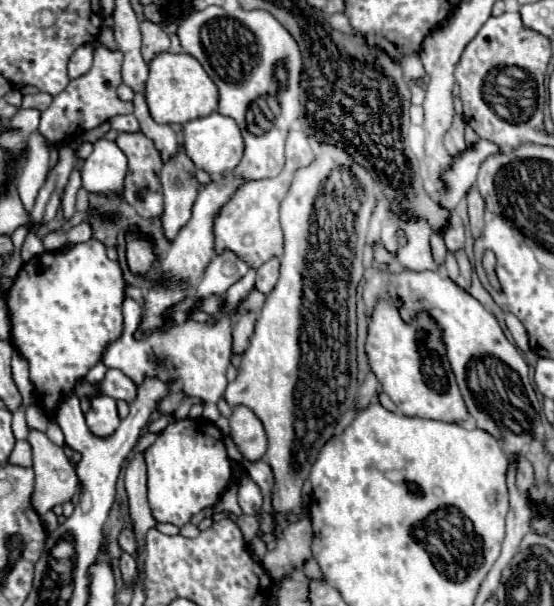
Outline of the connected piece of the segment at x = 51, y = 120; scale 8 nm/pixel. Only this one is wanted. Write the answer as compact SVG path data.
M99 47L95 51L91 71L81 75L79 79L69 81L69 85L57 97L53 97L53 103L41 113L41 123L39 123L39 131L45 135L45 139L51 145L59 145L61 141L67 141L77 133L93 129L103 121L109 121L113 115L133 113L133 103L121 101L117 97L117 87L121 85L121 65L123 57L119 51L109 51L105 47Z

